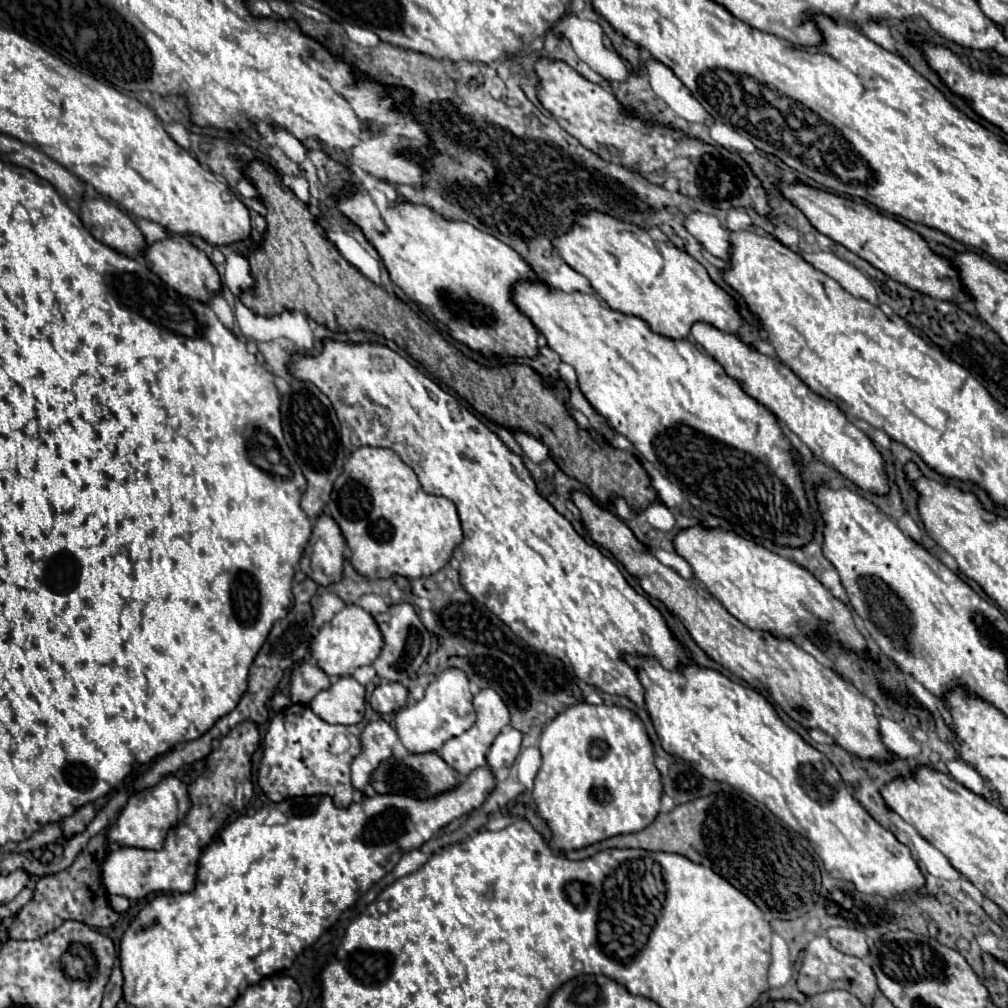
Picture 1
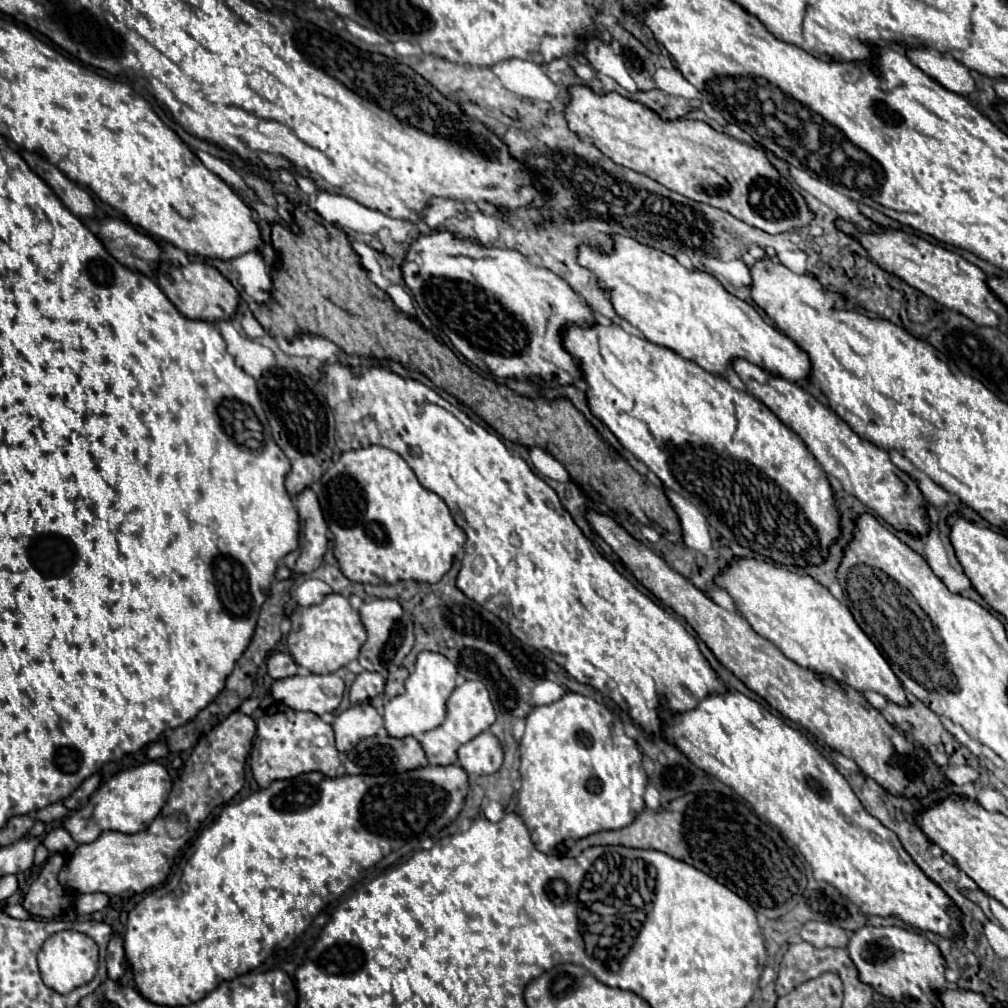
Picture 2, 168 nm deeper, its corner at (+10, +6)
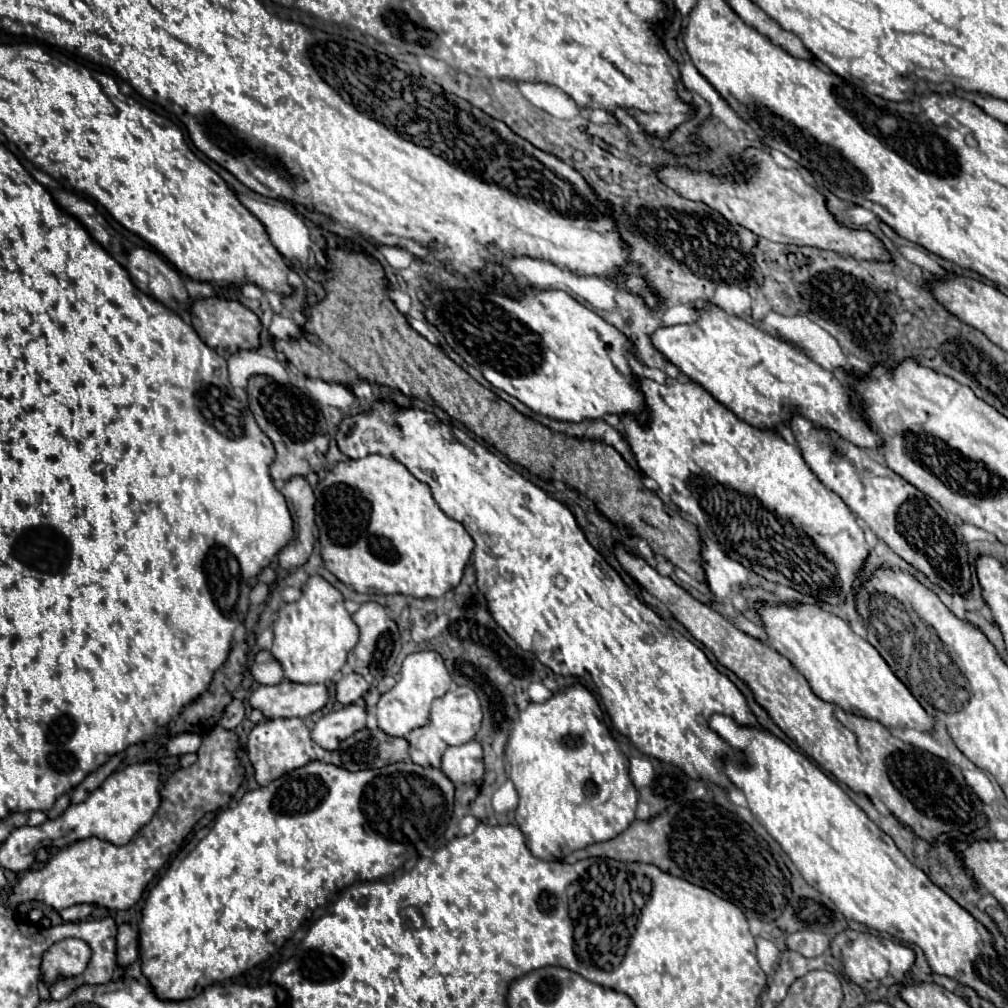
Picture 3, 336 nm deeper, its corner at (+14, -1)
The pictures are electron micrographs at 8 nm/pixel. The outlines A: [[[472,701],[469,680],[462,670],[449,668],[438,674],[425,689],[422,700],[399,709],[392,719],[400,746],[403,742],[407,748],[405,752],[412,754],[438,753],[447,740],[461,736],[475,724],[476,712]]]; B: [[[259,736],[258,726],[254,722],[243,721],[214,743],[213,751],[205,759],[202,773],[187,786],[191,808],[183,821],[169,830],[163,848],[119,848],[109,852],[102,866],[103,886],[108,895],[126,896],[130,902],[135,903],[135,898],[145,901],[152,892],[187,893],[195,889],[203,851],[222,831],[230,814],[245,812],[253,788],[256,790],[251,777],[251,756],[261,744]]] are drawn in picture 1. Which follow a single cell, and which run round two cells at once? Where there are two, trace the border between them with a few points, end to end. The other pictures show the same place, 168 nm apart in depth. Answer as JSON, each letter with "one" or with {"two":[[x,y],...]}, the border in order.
{"A":"one","B":"one"}

